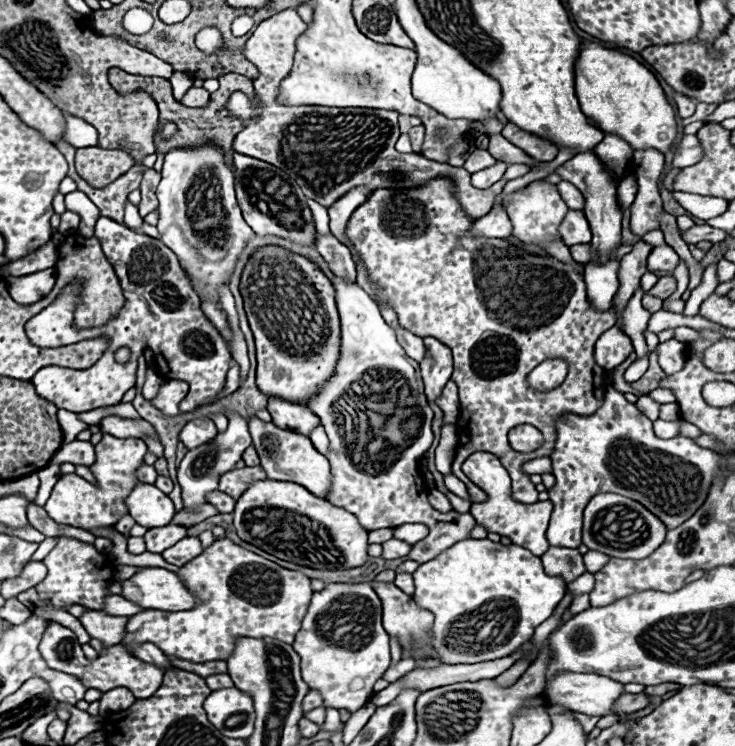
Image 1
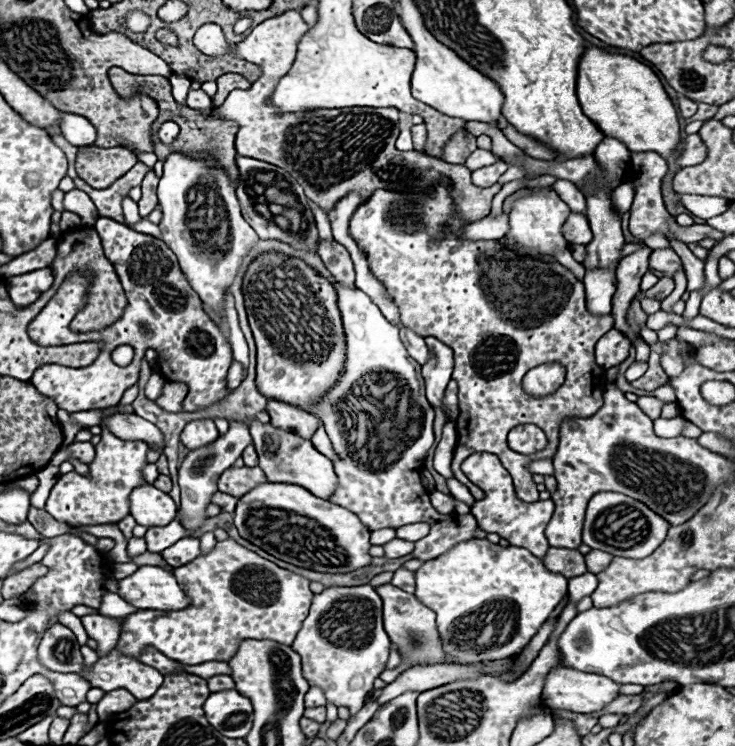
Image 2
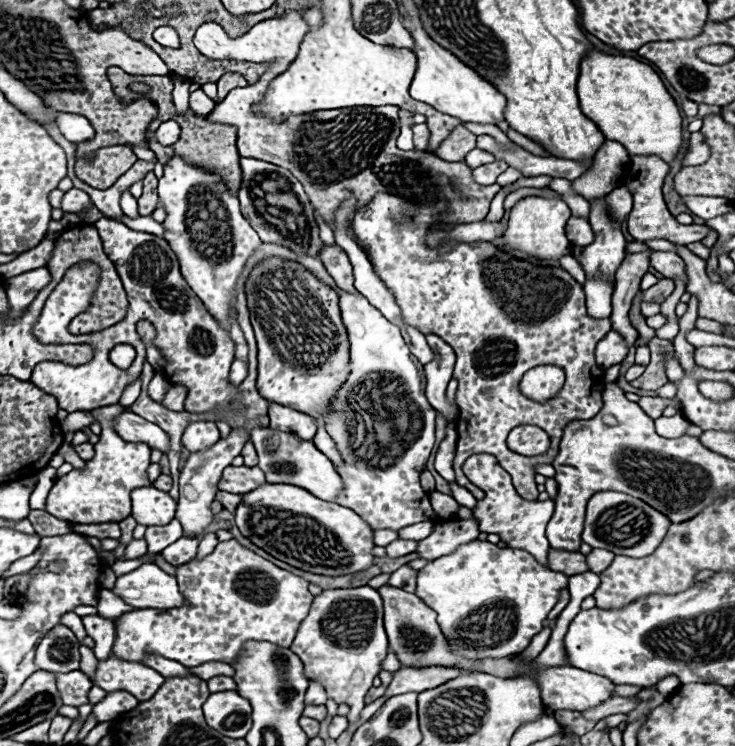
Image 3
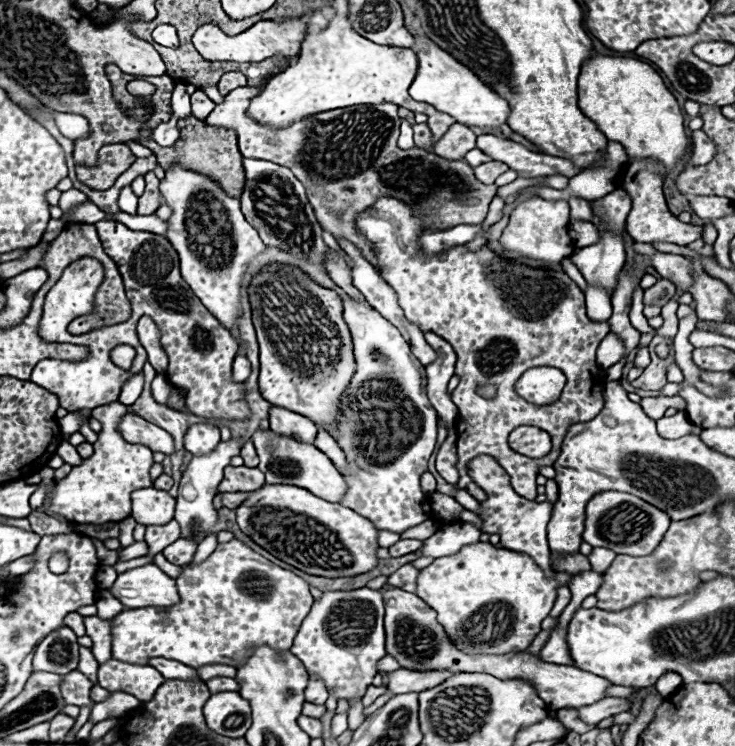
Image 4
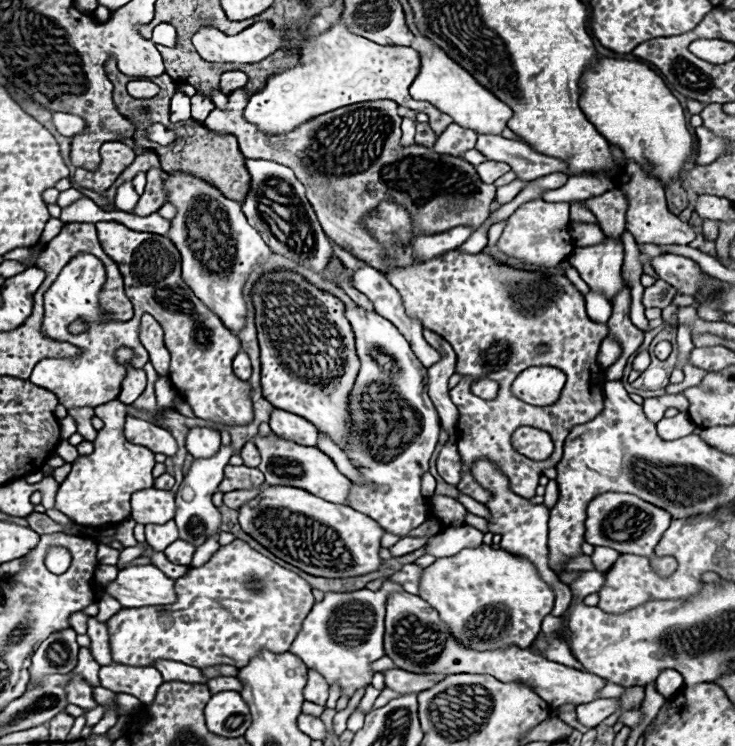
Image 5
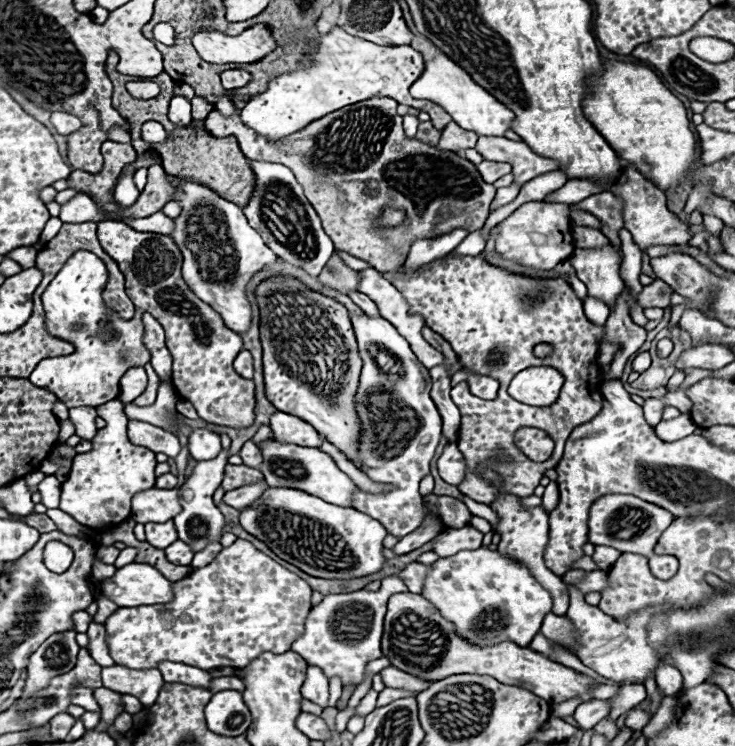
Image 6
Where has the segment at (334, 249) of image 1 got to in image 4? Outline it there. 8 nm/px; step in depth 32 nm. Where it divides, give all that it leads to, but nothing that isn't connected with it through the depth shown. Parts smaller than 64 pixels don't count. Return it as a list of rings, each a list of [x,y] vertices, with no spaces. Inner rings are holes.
[[[330,250],[328,256],[326,256],[326,270],[330,270],[332,280],[334,280],[348,296],[352,296],[352,298],[358,300],[358,302],[366,302],[366,298],[352,286],[352,280],[350,280],[350,278],[352,278],[352,276],[350,276],[350,268],[346,266],[344,258],[338,256],[334,250]]]

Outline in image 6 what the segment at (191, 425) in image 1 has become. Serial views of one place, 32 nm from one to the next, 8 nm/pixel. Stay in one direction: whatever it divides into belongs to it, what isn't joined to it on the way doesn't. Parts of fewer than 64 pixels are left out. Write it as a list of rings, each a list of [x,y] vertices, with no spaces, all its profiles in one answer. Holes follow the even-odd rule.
[[[194,430],[190,434],[190,452],[194,460],[210,460],[220,454],[220,434],[210,430]]]

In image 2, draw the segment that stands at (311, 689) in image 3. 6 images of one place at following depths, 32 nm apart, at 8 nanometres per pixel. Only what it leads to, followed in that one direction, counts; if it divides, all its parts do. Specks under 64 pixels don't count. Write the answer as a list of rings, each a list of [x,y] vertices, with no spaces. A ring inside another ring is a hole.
[[[310,686],[310,690],[306,692],[306,706],[312,708],[312,706],[324,706],[324,704],[326,704],[324,692],[318,686]]]

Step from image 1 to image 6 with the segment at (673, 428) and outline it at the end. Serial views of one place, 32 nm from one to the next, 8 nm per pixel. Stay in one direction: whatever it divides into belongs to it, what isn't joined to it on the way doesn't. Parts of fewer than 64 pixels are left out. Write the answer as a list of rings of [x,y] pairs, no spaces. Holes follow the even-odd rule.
[[[680,414],[674,420],[662,420],[656,426],[656,434],[658,438],[666,440],[666,442],[674,442],[674,440],[682,440],[686,436],[690,436],[696,430],[696,424],[692,424],[688,414]]]

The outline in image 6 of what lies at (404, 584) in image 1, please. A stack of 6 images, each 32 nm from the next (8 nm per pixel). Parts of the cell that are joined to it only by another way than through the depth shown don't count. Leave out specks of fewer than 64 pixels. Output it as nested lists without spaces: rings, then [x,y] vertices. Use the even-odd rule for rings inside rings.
[[[414,562],[414,564],[408,564],[408,566],[406,566],[398,576],[406,582],[406,586],[408,586],[408,590],[410,590],[410,592],[420,594],[422,584],[424,584],[424,578],[428,576],[430,568],[432,568],[432,566],[426,566],[426,564]]]

